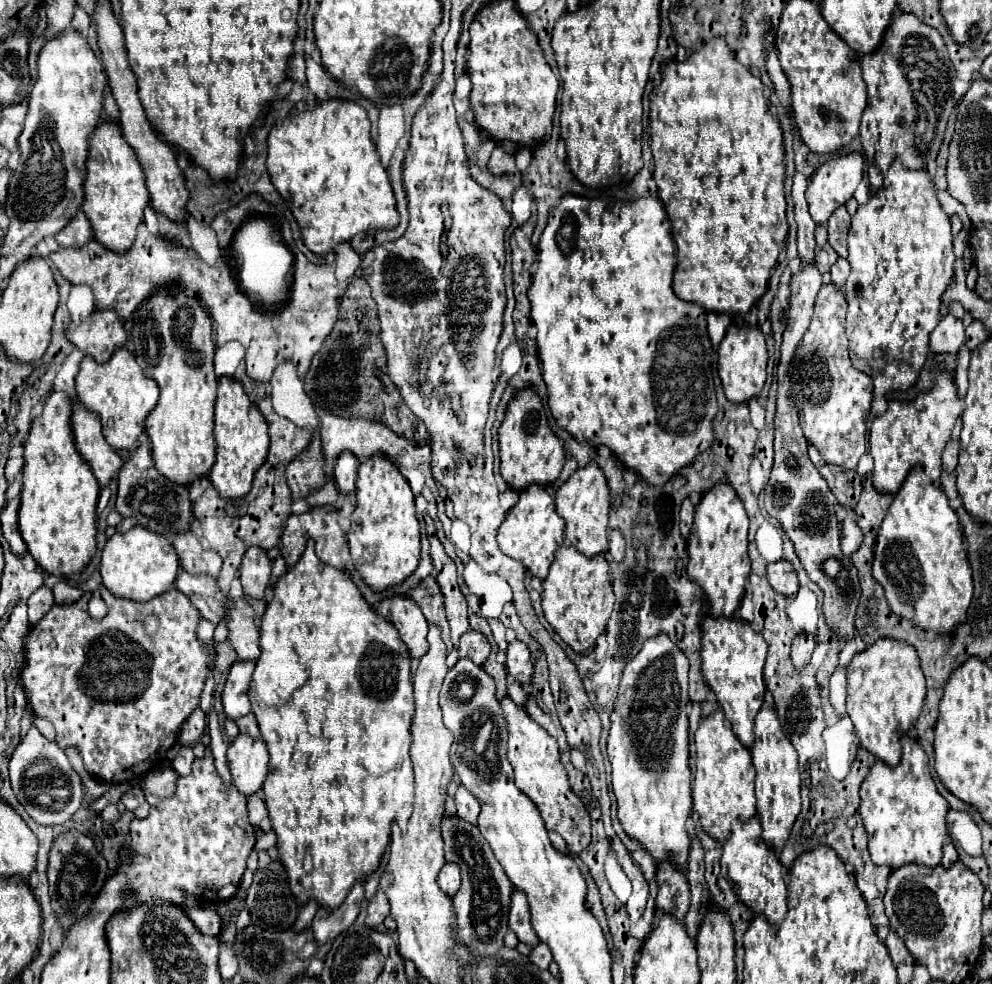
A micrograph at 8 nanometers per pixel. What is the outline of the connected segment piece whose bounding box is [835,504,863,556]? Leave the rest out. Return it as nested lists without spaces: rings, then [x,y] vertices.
[[[835,504],[835,514],[841,524],[841,550],[845,556],[851,556],[863,542],[863,534],[857,526],[857,518],[855,518],[853,510],[839,508],[839,504]]]

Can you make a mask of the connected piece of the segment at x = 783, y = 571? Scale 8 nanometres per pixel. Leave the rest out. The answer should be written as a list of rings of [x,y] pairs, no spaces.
[[[779,560],[767,566],[767,578],[773,590],[781,592],[783,596],[793,596],[799,590],[799,582],[797,582],[797,572],[793,568],[793,564],[789,564],[787,560]]]

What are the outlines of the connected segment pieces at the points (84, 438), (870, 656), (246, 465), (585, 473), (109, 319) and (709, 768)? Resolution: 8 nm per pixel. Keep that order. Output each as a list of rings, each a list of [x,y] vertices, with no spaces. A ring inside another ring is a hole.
[[[75,404],[71,424],[73,424],[77,450],[89,462],[99,486],[101,488],[109,486],[111,478],[115,474],[119,474],[119,470],[123,468],[123,460],[105,442],[105,438],[101,434],[99,418],[93,412],[85,412],[85,408],[81,404]]]
[[[879,638],[873,646],[853,656],[847,666],[847,714],[855,724],[859,742],[889,766],[899,764],[895,746],[919,718],[925,700],[925,676],[917,650],[897,638]]]
[[[229,376],[219,378],[217,404],[215,404],[215,442],[217,442],[217,460],[209,472],[213,488],[223,498],[241,498],[249,492],[253,474],[265,462],[269,450],[267,422],[255,404],[247,398],[243,386]]]
[[[591,460],[587,466],[577,468],[567,482],[555,492],[557,514],[565,520],[565,542],[573,544],[581,554],[595,556],[607,550],[607,514],[609,514],[609,486],[603,470]]]
[[[99,310],[83,324],[69,324],[67,338],[99,364],[107,364],[115,350],[127,344],[127,332],[115,312]]]
[[[721,710],[705,716],[695,732],[697,746],[697,770],[693,784],[693,806],[701,818],[703,830],[715,840],[725,840],[731,832],[735,818],[749,820],[757,812],[757,800],[753,792],[755,768],[751,762],[749,748],[743,748],[741,740],[733,734],[731,724],[725,720]]]

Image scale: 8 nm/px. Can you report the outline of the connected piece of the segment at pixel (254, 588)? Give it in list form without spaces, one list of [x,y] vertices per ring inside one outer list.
[[[253,546],[243,554],[241,562],[243,594],[249,598],[263,598],[271,580],[271,560],[265,550]]]

